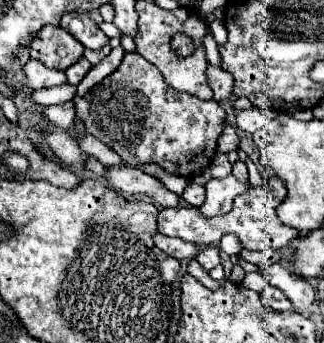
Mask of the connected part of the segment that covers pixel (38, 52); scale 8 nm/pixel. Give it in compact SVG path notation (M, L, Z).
M61 26L41 28L27 44L29 58L43 62L47 68L67 70L83 56L83 46Z

